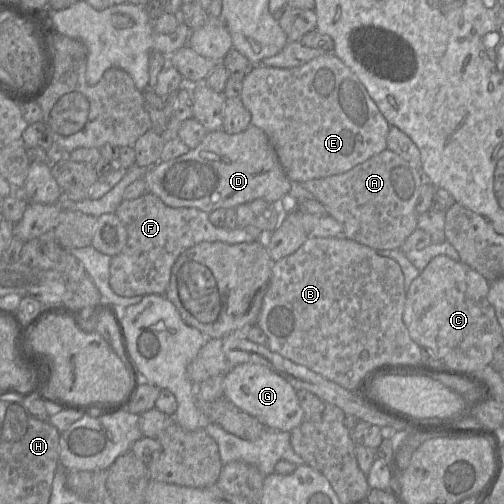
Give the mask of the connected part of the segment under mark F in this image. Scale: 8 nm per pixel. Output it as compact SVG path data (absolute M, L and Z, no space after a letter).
M150 192L133 200L123 200L115 210L115 214L127 230L127 243L124 249L111 259L109 284L112 290L122 297L165 295L170 283L172 267L177 258L198 243L225 242L236 244L264 239L262 231L257 228L227 229L216 227L211 223L209 213L197 208L169 207L158 196Z

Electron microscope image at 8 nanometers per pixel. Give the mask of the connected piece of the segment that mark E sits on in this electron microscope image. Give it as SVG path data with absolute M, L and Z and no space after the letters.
M322 54L294 68L255 65L242 80L240 99L251 114L250 124L264 131L291 182L347 172L387 149L390 124L358 77L334 54Z

